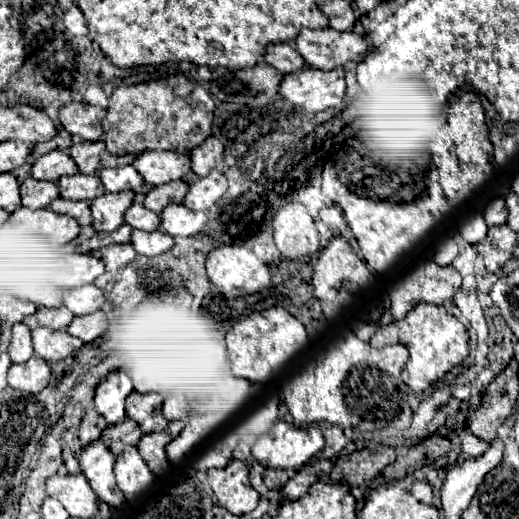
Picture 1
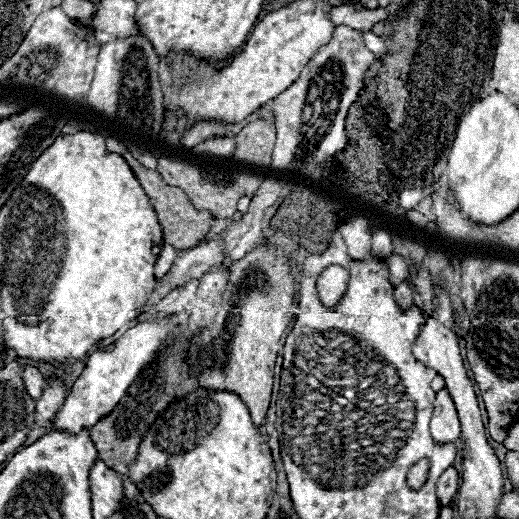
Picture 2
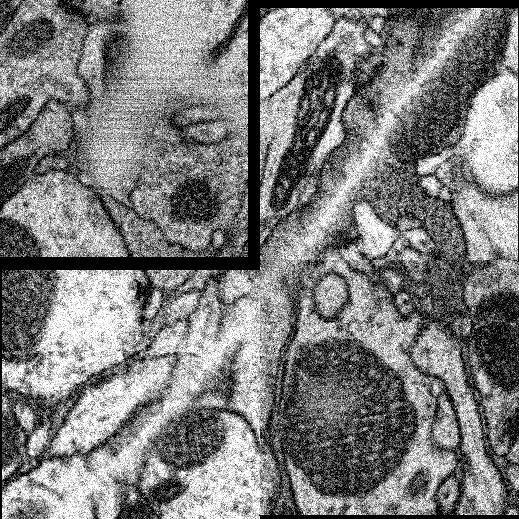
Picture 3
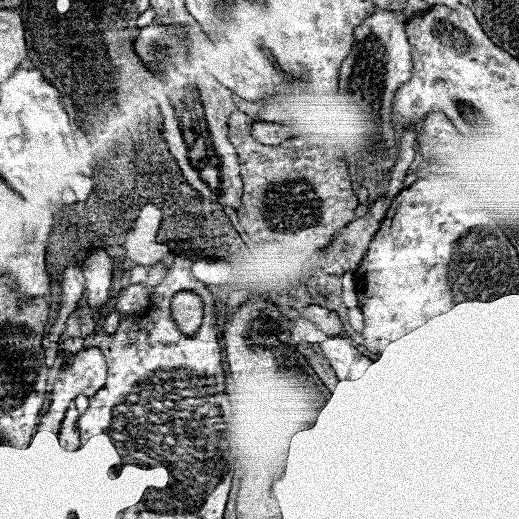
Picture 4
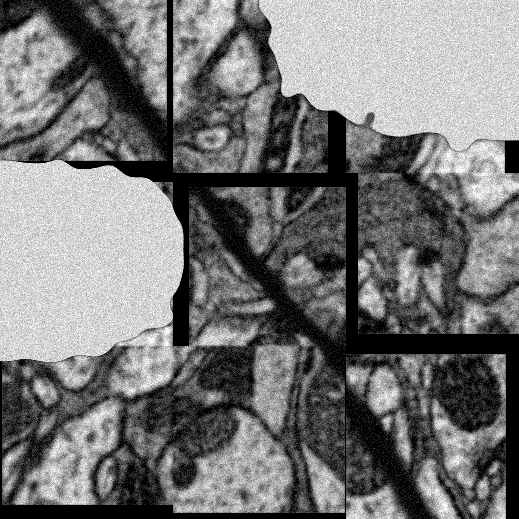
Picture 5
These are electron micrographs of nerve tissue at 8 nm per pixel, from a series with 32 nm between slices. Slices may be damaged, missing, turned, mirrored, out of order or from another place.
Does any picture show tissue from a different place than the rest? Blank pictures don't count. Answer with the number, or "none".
1

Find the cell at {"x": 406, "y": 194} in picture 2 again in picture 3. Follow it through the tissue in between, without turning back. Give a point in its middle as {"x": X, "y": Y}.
{"x": 426, "y": 167}

